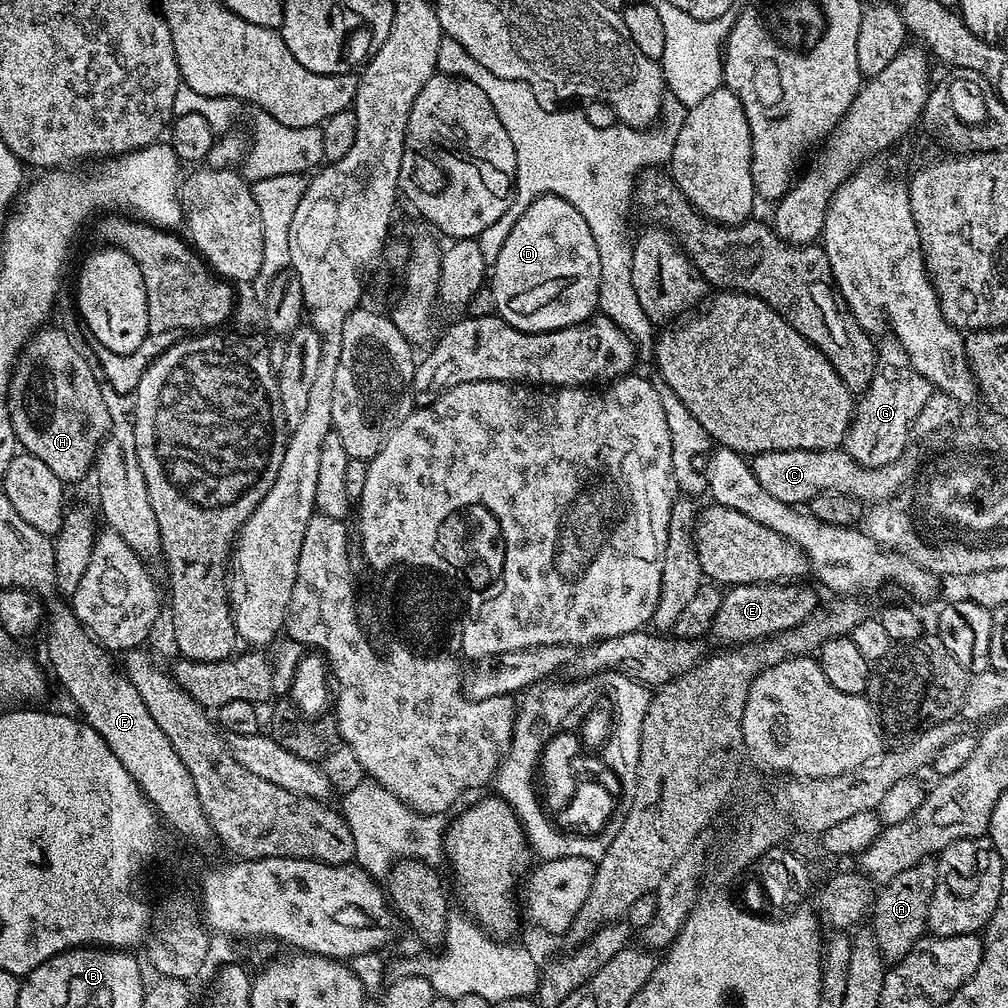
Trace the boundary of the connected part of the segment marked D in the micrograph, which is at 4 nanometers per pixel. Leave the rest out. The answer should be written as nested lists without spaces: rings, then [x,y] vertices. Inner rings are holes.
[[[539,196],[530,206],[526,206],[517,215],[510,234],[506,234],[506,242],[502,242],[502,250],[498,250],[496,263],[490,268],[490,287],[494,294],[494,302],[498,315],[510,326],[514,326],[523,332],[553,332],[559,328],[569,328],[575,324],[581,324],[584,320],[592,319],[594,313],[600,307],[600,279],[602,278],[602,262],[598,262],[598,246],[594,246],[594,234],[590,234],[590,226],[586,226],[586,218],[570,206],[570,202],[563,200],[561,196]]]

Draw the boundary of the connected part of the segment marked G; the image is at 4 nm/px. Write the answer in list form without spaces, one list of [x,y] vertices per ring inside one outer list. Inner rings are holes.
[[[894,338],[879,341],[876,349],[876,373],[870,386],[859,397],[852,423],[844,433],[843,451],[867,468],[881,468],[901,459],[912,436],[914,417],[934,391],[932,384],[910,362],[906,350]]]

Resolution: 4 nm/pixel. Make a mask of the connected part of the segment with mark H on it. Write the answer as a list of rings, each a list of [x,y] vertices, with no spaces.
[[[45,326],[24,345],[16,367],[12,369],[8,390],[8,421],[14,426],[16,443],[23,451],[34,458],[42,458],[54,474],[65,482],[80,480],[93,471],[96,462],[96,451],[104,443],[110,427],[108,404],[104,401],[105,389],[101,381],[90,374],[86,358],[78,354],[76,340],[68,337],[60,328]]]

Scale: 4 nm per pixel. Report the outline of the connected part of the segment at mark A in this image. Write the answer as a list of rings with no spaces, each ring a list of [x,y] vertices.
[[[929,858],[910,866],[910,870],[902,870],[902,874],[890,878],[890,882],[883,884],[875,893],[870,909],[870,931],[876,937],[880,955],[885,961],[900,960],[916,945],[917,940],[925,935],[928,927],[928,907],[934,894],[935,881],[936,860]]]

